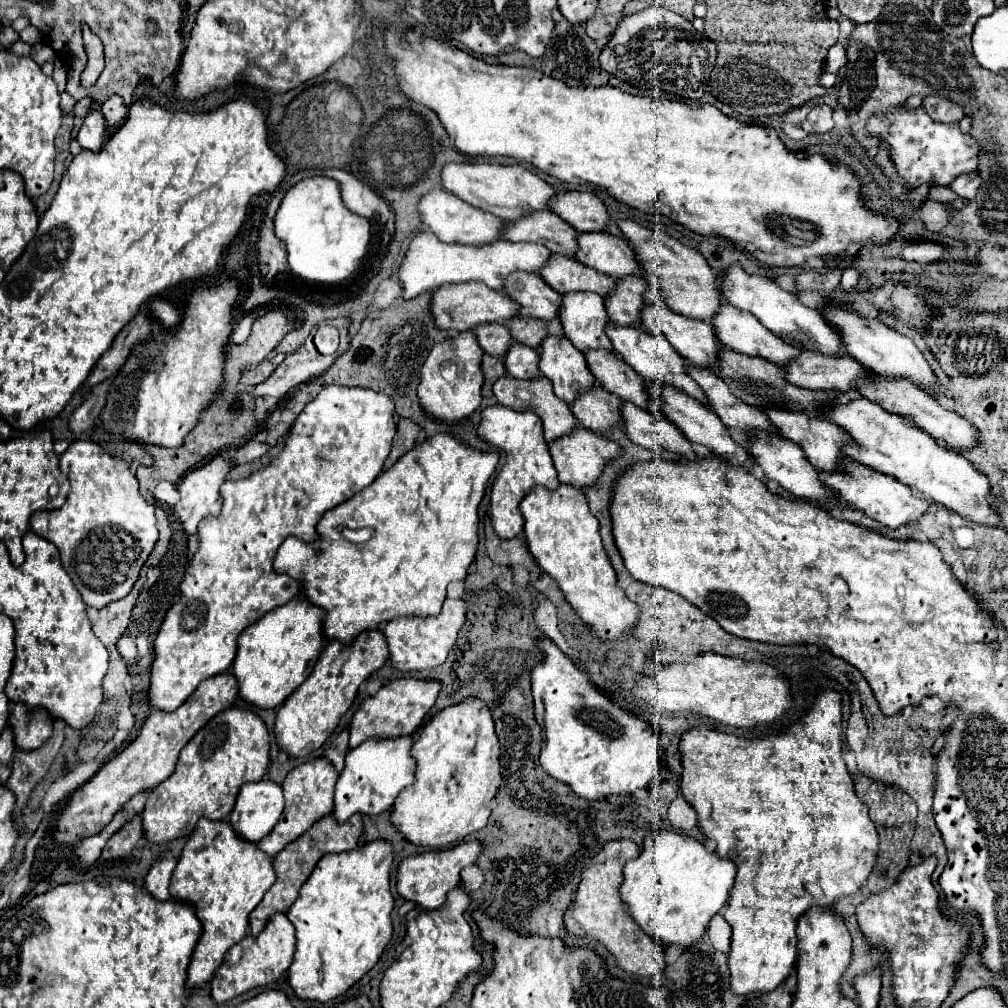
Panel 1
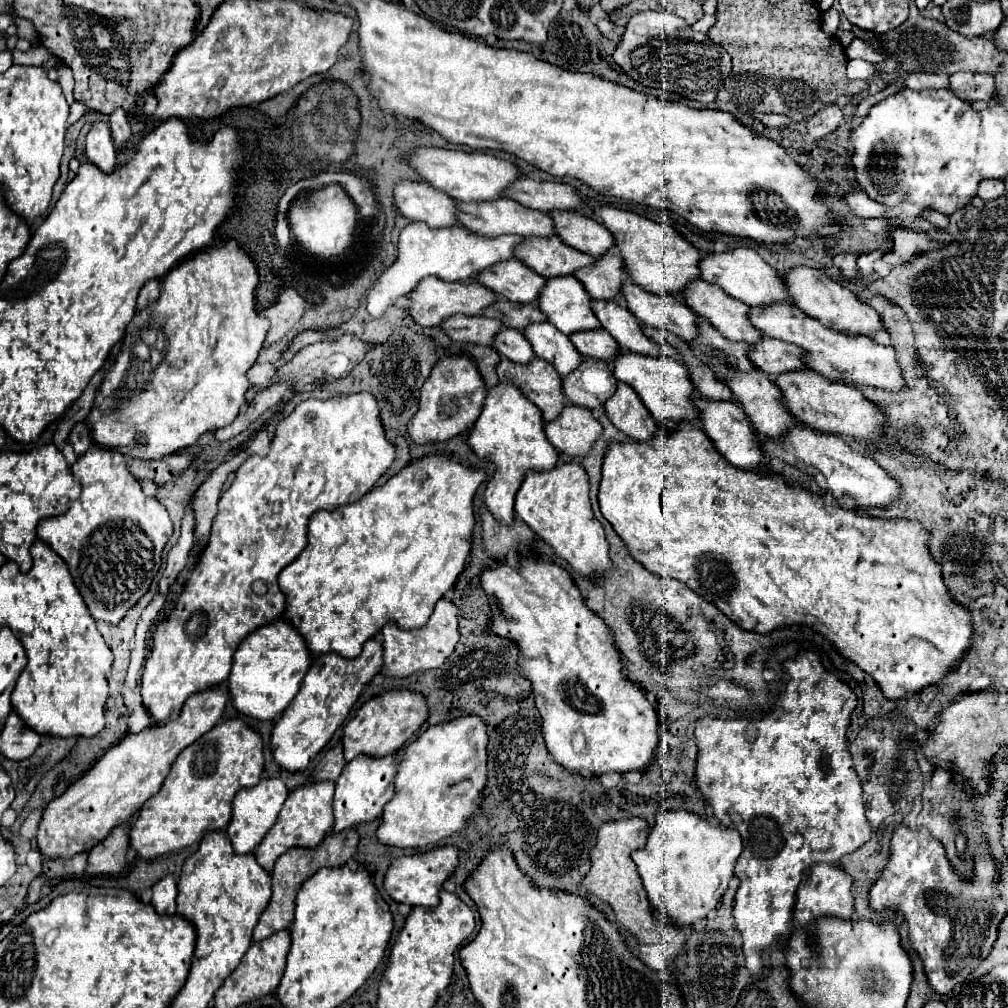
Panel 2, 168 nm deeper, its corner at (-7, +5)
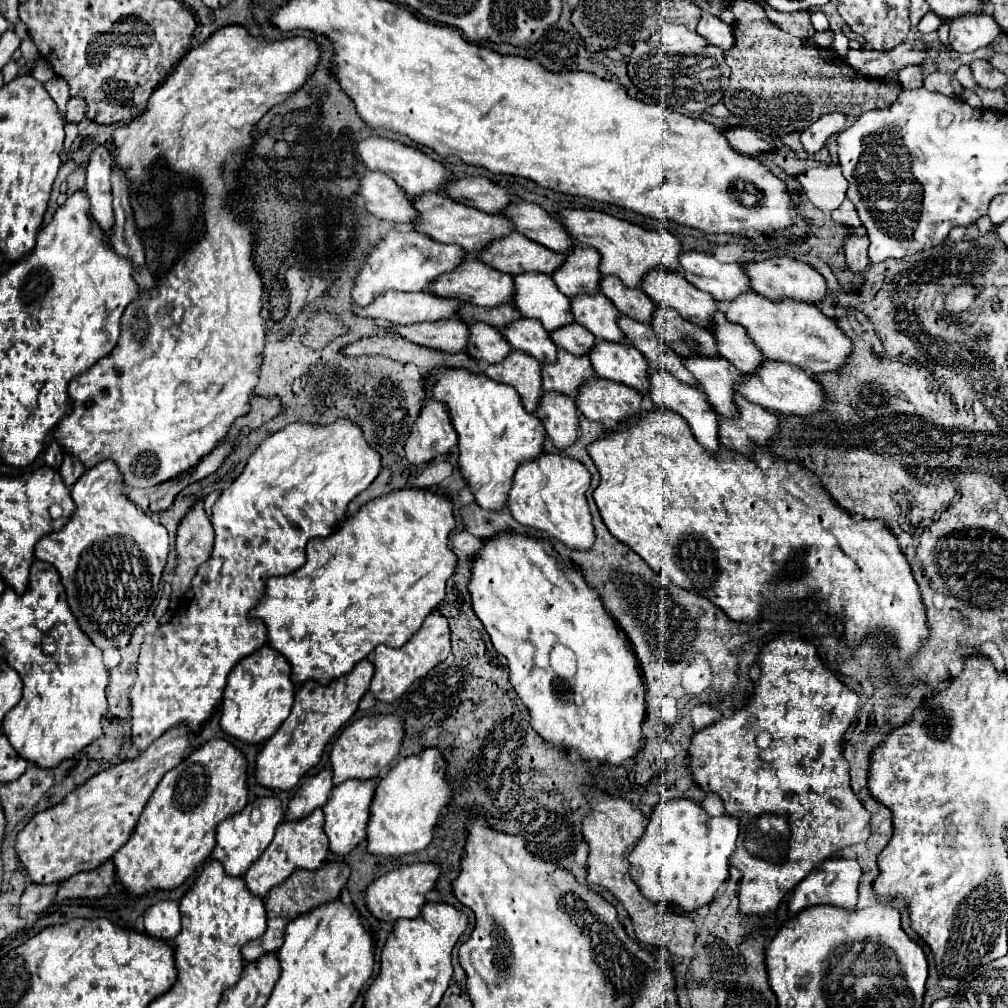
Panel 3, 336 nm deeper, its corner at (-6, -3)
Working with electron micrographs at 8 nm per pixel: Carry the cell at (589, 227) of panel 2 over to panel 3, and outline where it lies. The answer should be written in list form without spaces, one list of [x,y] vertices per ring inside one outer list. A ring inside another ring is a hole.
[[[525,200],[511,202],[505,212],[505,218],[509,218],[515,226],[515,230],[523,236],[527,236],[533,242],[539,242],[541,246],[565,254],[571,244],[575,244],[569,234],[563,232],[561,224],[547,214],[541,206]]]

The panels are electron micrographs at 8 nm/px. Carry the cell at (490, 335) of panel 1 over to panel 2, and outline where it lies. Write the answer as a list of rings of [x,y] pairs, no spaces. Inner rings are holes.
[[[452,316],[440,326],[454,342],[472,342],[492,346],[502,322],[486,316]]]

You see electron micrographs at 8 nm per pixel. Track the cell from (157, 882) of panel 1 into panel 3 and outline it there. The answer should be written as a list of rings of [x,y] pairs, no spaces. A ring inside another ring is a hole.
[[[163,900],[145,912],[145,932],[151,938],[173,940],[181,932],[181,916],[177,902]]]

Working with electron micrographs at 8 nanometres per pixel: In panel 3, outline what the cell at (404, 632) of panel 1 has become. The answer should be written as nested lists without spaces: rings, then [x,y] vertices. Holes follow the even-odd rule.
[[[431,612],[421,628],[413,634],[413,638],[401,646],[401,648],[389,648],[389,646],[377,646],[375,656],[373,656],[373,666],[375,674],[369,686],[369,692],[379,700],[379,702],[393,702],[399,698],[417,678],[425,676],[429,670],[433,670],[437,664],[441,664],[451,648],[449,640],[449,624],[439,612]]]

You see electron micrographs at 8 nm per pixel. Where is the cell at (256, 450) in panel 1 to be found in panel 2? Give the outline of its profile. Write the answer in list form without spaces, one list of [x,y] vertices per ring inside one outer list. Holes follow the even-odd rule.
[[[240,450],[238,454],[234,454],[232,458],[228,458],[226,462],[222,462],[212,474],[210,478],[198,488],[198,492],[194,494],[192,500],[192,508],[196,514],[196,544],[200,542],[202,548],[208,542],[208,534],[210,534],[210,526],[212,526],[212,518],[216,516],[216,504],[222,492],[222,484],[226,482],[228,474],[238,470],[240,464],[248,458],[246,450]]]

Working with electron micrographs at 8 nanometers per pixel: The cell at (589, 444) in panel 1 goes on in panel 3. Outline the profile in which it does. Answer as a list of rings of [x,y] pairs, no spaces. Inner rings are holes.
[[[543,392],[535,414],[559,450],[571,446],[577,440],[579,416],[573,398],[557,392]]]

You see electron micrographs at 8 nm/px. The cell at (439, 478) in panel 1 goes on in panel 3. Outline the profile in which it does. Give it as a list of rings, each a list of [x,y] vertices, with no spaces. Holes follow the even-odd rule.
[[[397,490],[391,492],[387,496],[381,496],[369,504],[365,504],[355,516],[347,518],[343,522],[343,526],[339,526],[331,536],[327,538],[317,538],[311,540],[307,544],[307,562],[293,574],[289,576],[277,576],[277,578],[269,578],[267,586],[265,586],[265,596],[261,598],[261,602],[249,612],[251,618],[263,618],[263,624],[267,626],[267,644],[277,650],[281,656],[287,658],[289,666],[291,666],[291,678],[295,684],[303,684],[307,680],[315,680],[319,684],[329,684],[331,680],[347,674],[359,660],[367,658],[375,646],[385,644],[391,648],[401,648],[423,624],[425,616],[429,616],[433,612],[433,608],[445,598],[445,584],[449,580],[449,576],[455,572],[457,566],[457,556],[449,550],[449,532],[455,526],[455,518],[453,518],[453,510],[451,510],[451,502],[443,496],[437,496],[429,490]]]

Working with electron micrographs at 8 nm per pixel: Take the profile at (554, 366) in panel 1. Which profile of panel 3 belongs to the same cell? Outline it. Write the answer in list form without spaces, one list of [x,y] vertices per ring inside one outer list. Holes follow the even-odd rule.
[[[521,318],[501,328],[499,332],[511,344],[511,348],[531,354],[541,364],[555,362],[557,358],[557,346],[551,342],[549,332],[543,330],[541,322],[535,318]]]

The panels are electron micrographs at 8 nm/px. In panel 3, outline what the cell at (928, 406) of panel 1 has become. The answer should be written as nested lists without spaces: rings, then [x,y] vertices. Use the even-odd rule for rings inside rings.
[[[749,292],[731,300],[727,320],[741,324],[765,358],[791,362],[807,374],[831,372],[849,360],[851,340],[845,338],[835,322],[823,316],[817,306],[807,302],[799,302],[793,298],[783,298],[781,302],[775,302],[771,298]]]

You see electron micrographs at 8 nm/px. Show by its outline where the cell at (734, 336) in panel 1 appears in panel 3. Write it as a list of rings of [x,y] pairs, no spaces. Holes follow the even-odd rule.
[[[655,268],[643,276],[641,290],[655,302],[667,304],[683,318],[709,328],[709,318],[717,310],[717,302],[711,294],[691,286],[679,272]]]

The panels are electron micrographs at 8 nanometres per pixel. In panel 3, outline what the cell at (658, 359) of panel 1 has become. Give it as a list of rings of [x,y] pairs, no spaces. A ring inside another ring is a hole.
[[[601,292],[571,296],[571,314],[577,324],[585,326],[599,340],[623,342],[625,338],[617,326],[619,310]]]

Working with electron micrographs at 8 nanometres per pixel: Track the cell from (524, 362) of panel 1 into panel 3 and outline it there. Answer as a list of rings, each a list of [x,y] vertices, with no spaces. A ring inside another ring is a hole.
[[[475,322],[469,326],[469,344],[467,354],[475,360],[485,360],[489,364],[501,362],[511,352],[511,346],[507,340],[503,340],[501,332],[493,326],[487,326],[483,322]]]

